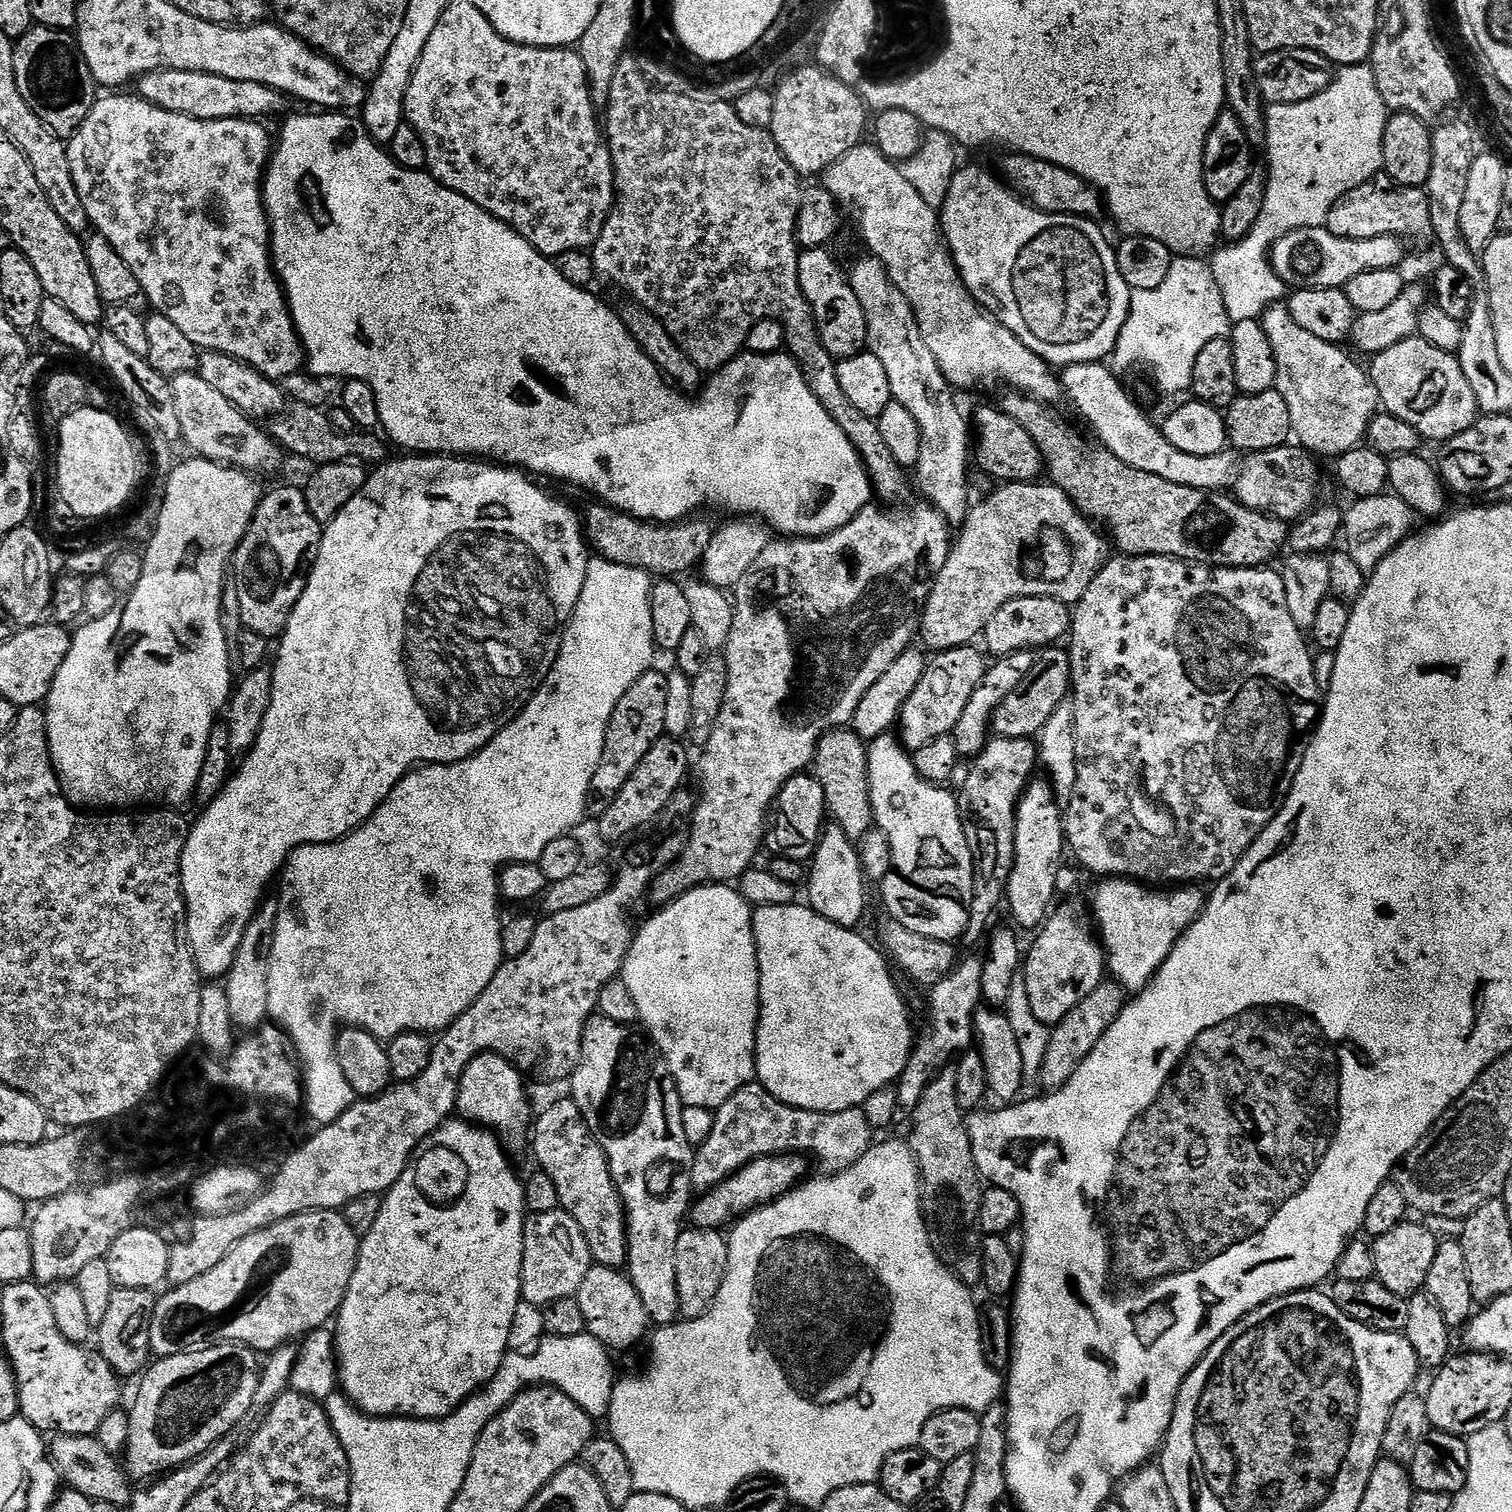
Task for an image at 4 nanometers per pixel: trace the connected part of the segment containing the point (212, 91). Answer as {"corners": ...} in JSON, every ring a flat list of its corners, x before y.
{"corners":[[205,72,157,73,143,79,141,95,148,103,174,114,189,116,194,120,242,120,260,118,256,116,276,116,290,105,289,97,275,92,264,84,238,82,230,78,208,75]]}

